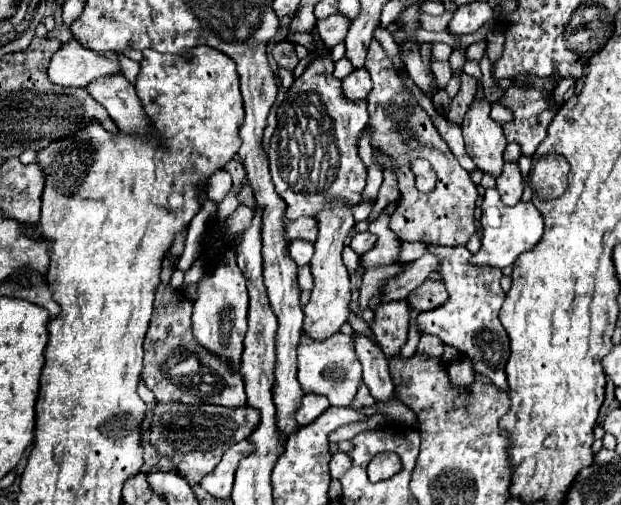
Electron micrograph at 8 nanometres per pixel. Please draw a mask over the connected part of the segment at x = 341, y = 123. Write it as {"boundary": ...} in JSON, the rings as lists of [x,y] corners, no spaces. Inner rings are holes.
{"boundary":[[[312,32],[312,34],[314,34],[316,44],[310,50],[310,54],[314,56],[314,60],[308,62],[304,74],[294,80],[294,84],[290,86],[290,90],[286,94],[286,100],[278,106],[278,126],[270,140],[270,152],[268,152],[272,182],[276,186],[276,192],[288,204],[286,218],[290,222],[300,216],[316,216],[326,206],[330,206],[328,200],[332,200],[332,204],[342,202],[346,206],[354,206],[362,200],[362,192],[366,186],[366,166],[358,154],[356,142],[358,142],[362,128],[368,122],[368,102],[366,100],[350,102],[342,94],[342,80],[338,80],[332,74],[334,72],[332,50],[320,40],[320,36],[316,32]]]}

